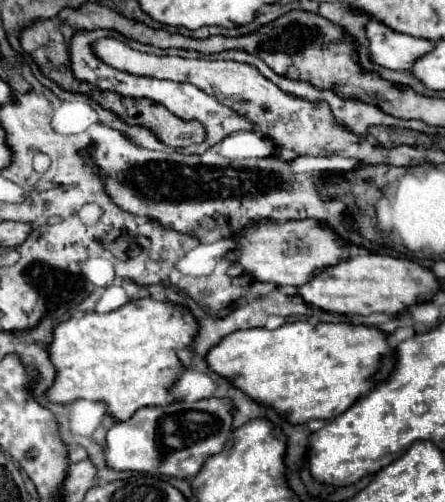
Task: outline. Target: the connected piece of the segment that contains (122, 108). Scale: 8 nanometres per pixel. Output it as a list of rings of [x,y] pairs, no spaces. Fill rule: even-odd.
[[[92,88],[88,92],[88,96],[100,104],[104,110],[110,110],[114,112],[122,122],[126,122],[128,126],[144,126],[144,128],[150,128],[156,138],[168,146],[190,146],[190,144],[198,144],[204,140],[206,132],[204,128],[200,128],[200,124],[196,124],[194,120],[192,122],[184,122],[184,120],[176,120],[176,116],[172,116],[172,112],[168,112],[162,104],[156,104],[152,100],[136,100],[136,98],[126,98],[126,96],[120,96],[116,92],[100,92],[98,88]]]

